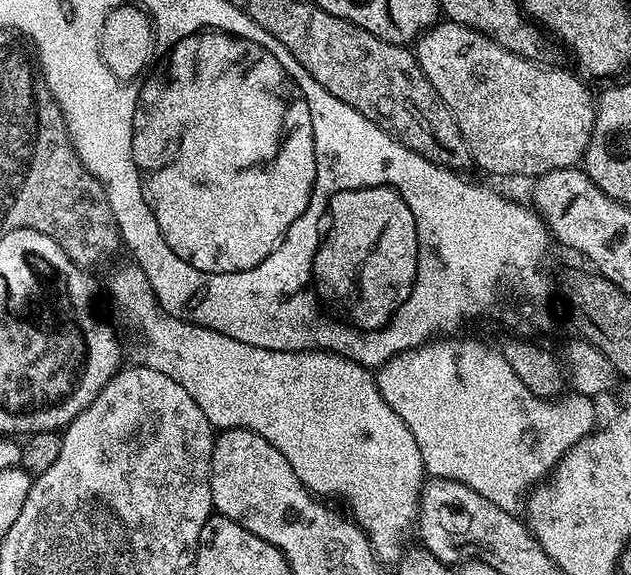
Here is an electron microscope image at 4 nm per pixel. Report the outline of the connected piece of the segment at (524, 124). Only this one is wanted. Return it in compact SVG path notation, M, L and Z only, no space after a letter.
M444 19L417 38L415 56L423 75L427 75L439 99L447 103L455 123L459 123L459 131L476 168L485 173L498 173L501 177L536 179L547 171L574 168L584 158L593 130L595 97L576 77L576 72L568 73L565 69L553 69L557 67L549 63L528 61L526 57L499 47L499 43L487 39L479 31Z

